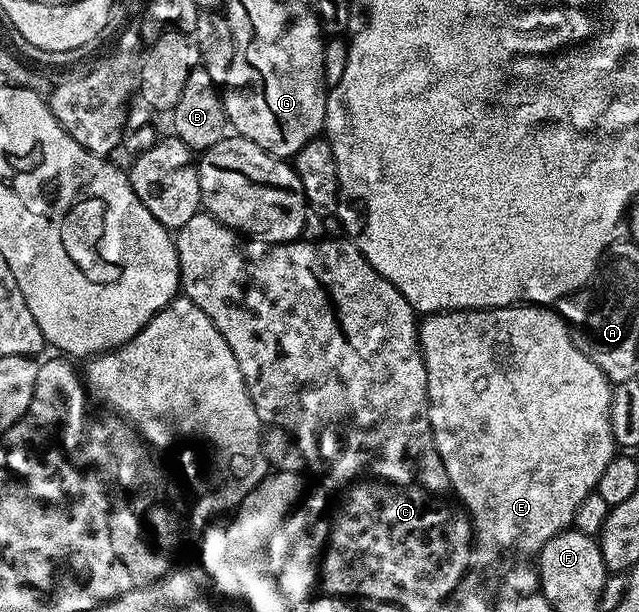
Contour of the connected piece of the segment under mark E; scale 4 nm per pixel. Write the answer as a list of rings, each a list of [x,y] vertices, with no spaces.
[[[518,304],[512,308],[464,308],[458,312],[435,312],[420,321],[417,339],[421,342],[423,362],[427,366],[429,428],[433,432],[431,444],[439,458],[443,458],[443,466],[447,466],[452,495],[458,496],[456,499],[464,505],[469,519],[473,521],[476,551],[478,548],[485,560],[495,559],[504,548],[530,554],[540,552],[547,541],[555,538],[555,534],[572,525],[579,502],[597,490],[599,478],[603,470],[607,470],[607,462],[618,455],[619,445],[613,438],[609,417],[614,385],[610,384],[603,370],[599,370],[599,366],[595,366],[595,362],[591,362],[591,358],[575,346],[565,319],[549,306]]]

